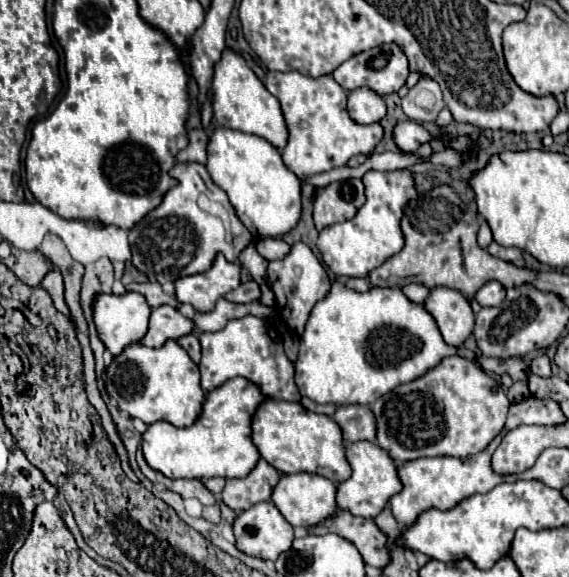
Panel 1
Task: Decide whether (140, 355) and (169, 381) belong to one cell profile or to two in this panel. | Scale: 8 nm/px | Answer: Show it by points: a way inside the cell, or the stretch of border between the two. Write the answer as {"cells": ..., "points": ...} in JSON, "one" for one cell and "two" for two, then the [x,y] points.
{"cells":"one","points":[[155,374]]}

